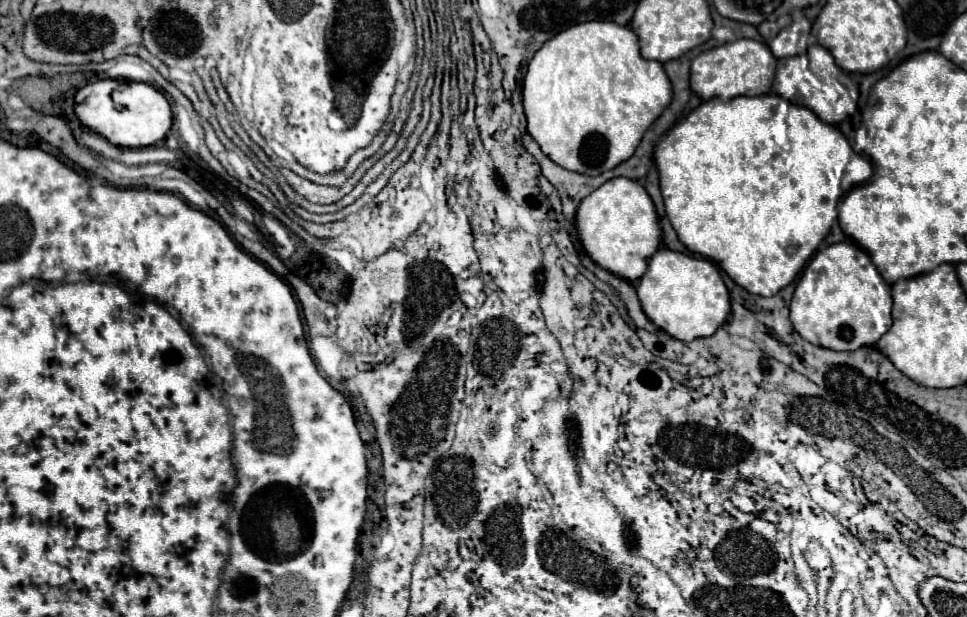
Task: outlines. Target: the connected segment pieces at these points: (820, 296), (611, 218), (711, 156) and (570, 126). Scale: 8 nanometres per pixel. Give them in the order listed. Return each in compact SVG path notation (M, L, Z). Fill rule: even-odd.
M854 242L830 244L808 262L790 302L790 322L810 344L830 350L874 346L892 324L890 284L872 266L870 256Z
M612 178L596 188L578 206L576 228L590 258L612 274L638 280L648 268L648 260L660 246L660 226L652 198L636 180Z
M776 94L738 96L732 100L712 98L702 102L656 146L660 190L666 214L680 242L690 252L716 262L738 286L760 296L778 294L816 252L838 214L836 206L844 196L842 192L846 192L842 182L858 184L870 178L872 166L868 160L852 164L852 160L860 158L864 156L852 152L836 126L822 122L812 110Z
M582 22L582 24L570 26L568 30L556 34L556 38L550 38L534 54L534 58L528 66L526 78L524 78L524 112L526 112L526 118L528 118L528 134L532 134L532 138L536 138L536 142L544 150L544 154L548 154L554 162L560 162L560 166L564 166L566 170L584 172L584 174L592 174L592 176L606 172L606 170L612 170L620 162L628 160L634 154L636 146L640 144L642 134L662 114L662 110L670 104L670 100L672 100L672 86L670 86L670 80L668 80L662 64L656 62L656 60L644 60L640 56L640 46L638 46L636 34L626 26L618 26L616 22Z

